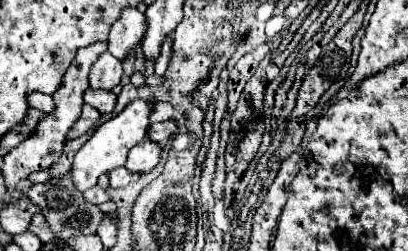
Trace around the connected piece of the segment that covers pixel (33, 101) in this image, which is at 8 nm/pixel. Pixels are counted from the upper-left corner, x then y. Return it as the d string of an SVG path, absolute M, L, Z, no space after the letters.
M32 92L28 94L28 104L36 110L42 110L44 114L52 112L54 110L54 102L52 102L52 96L48 94L40 94L40 92Z

